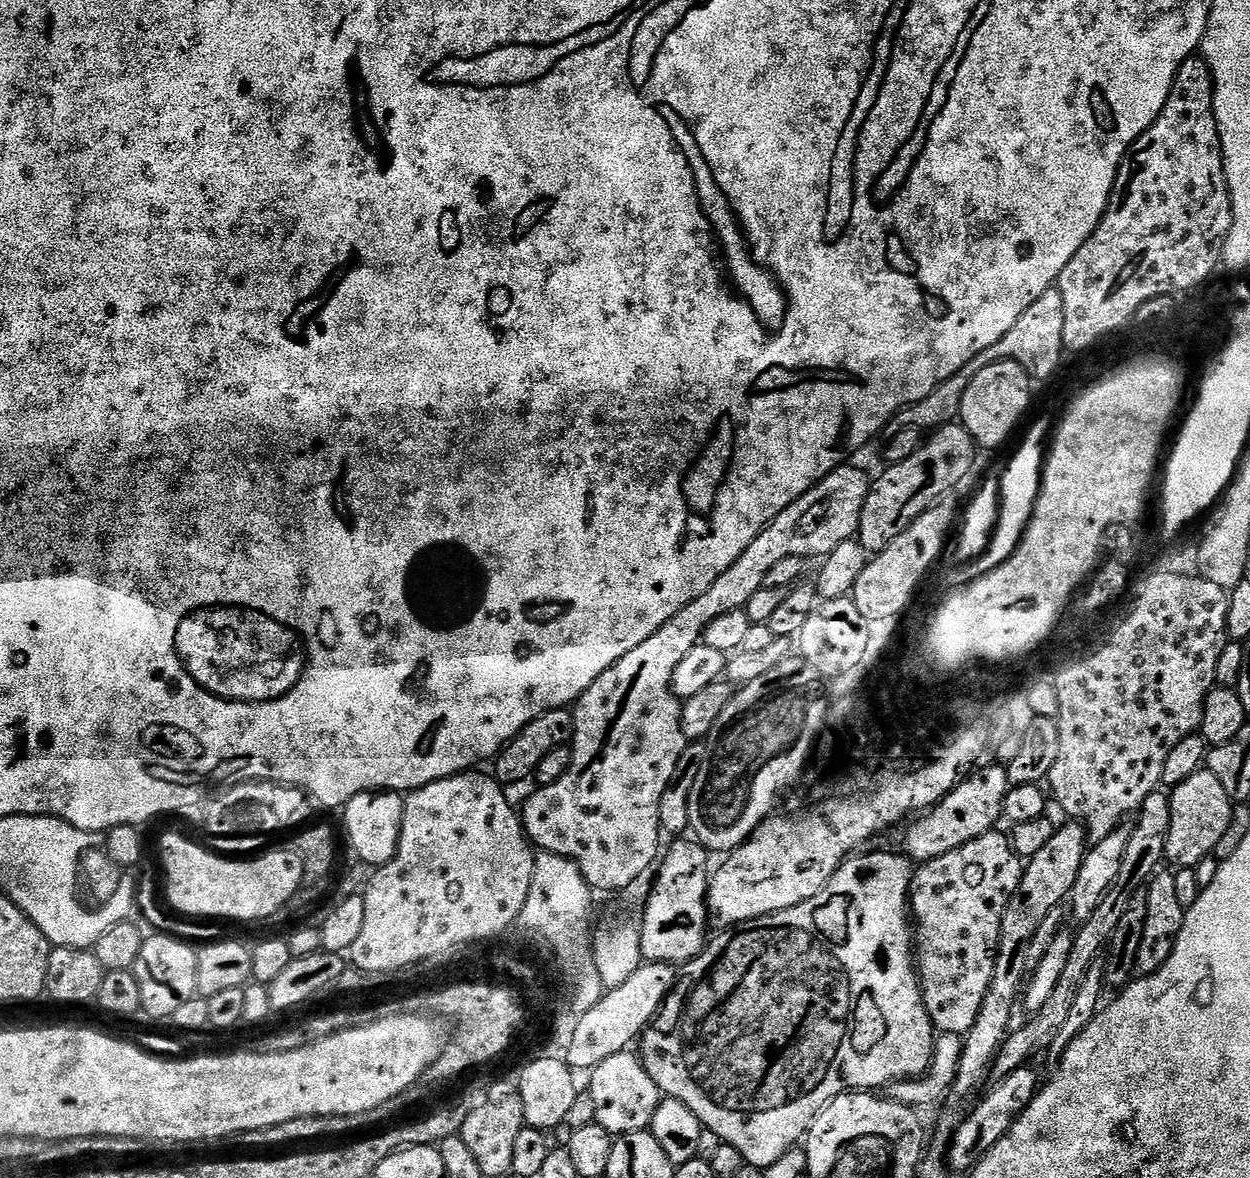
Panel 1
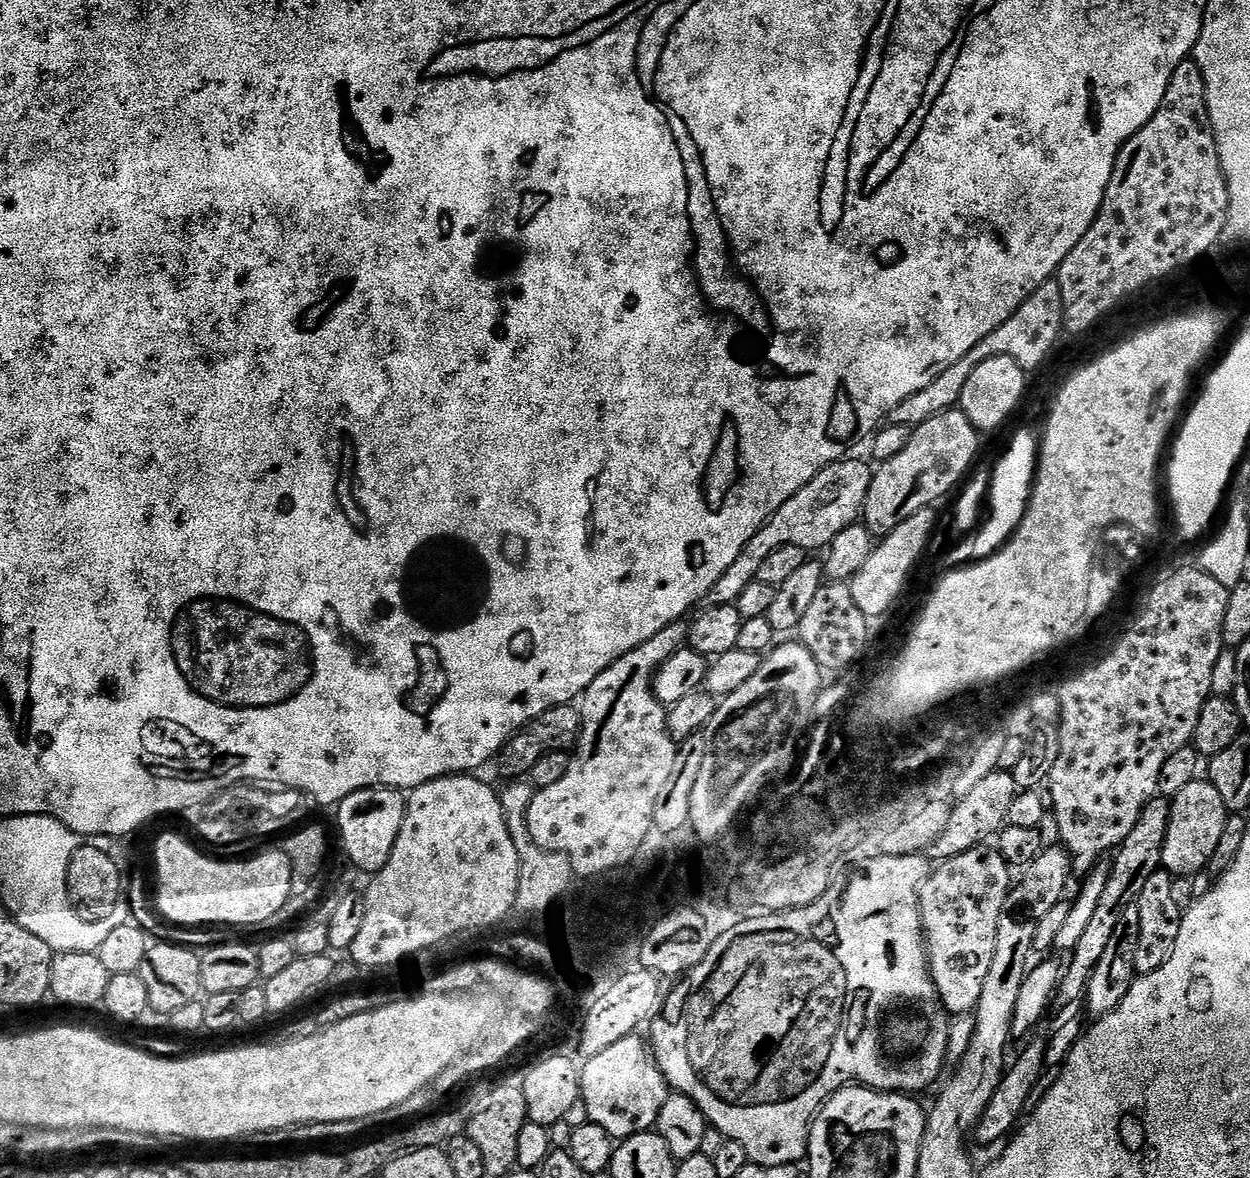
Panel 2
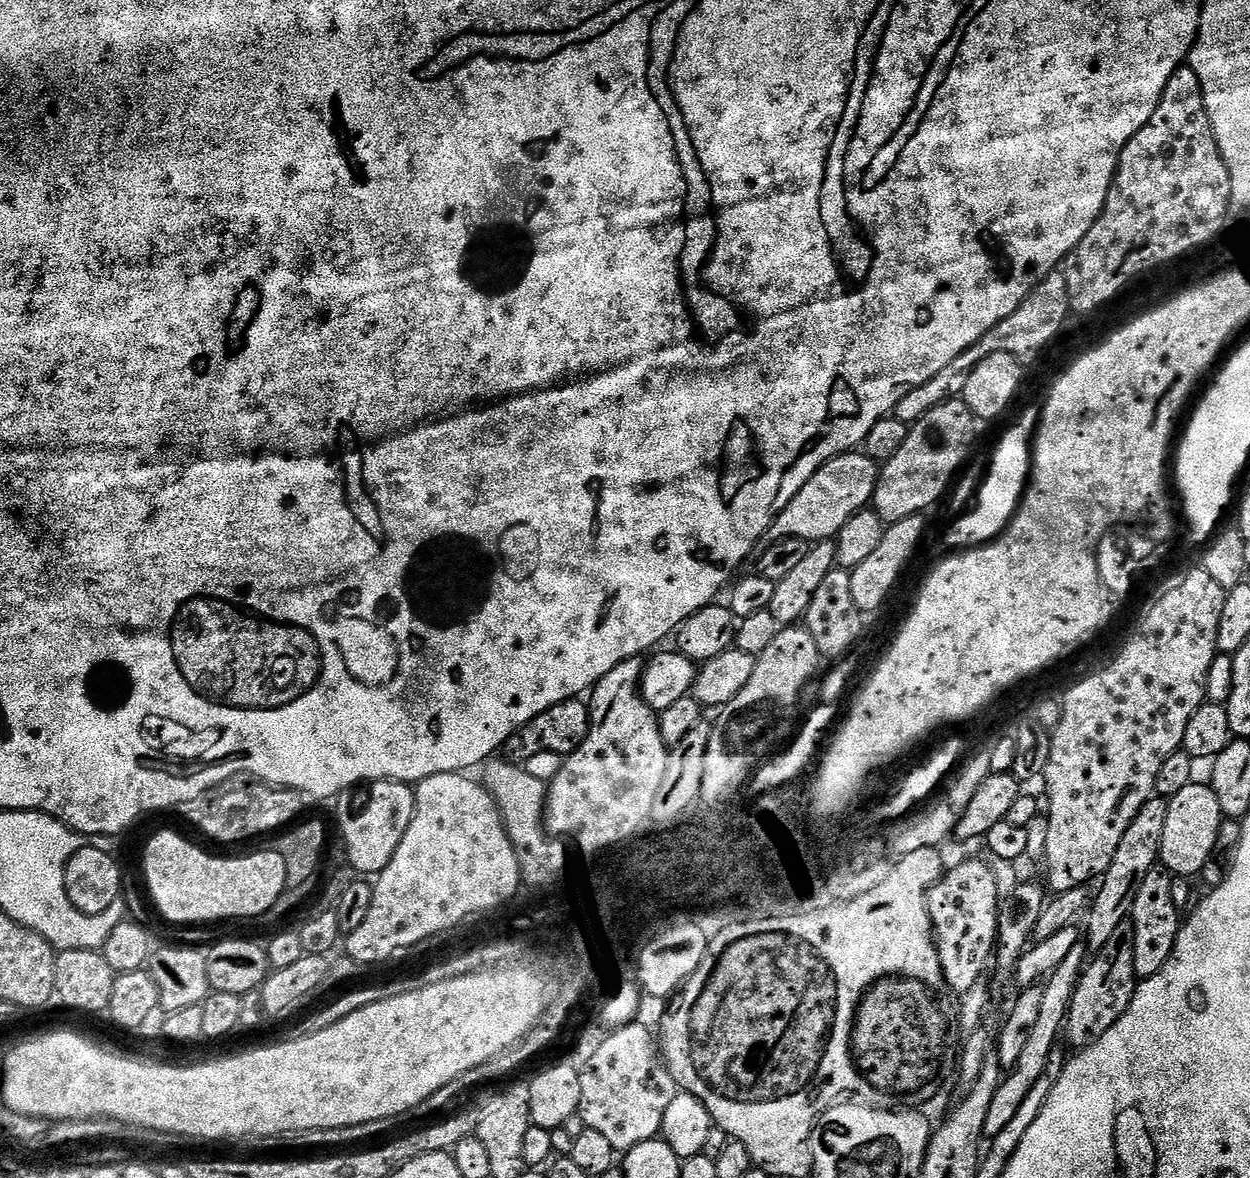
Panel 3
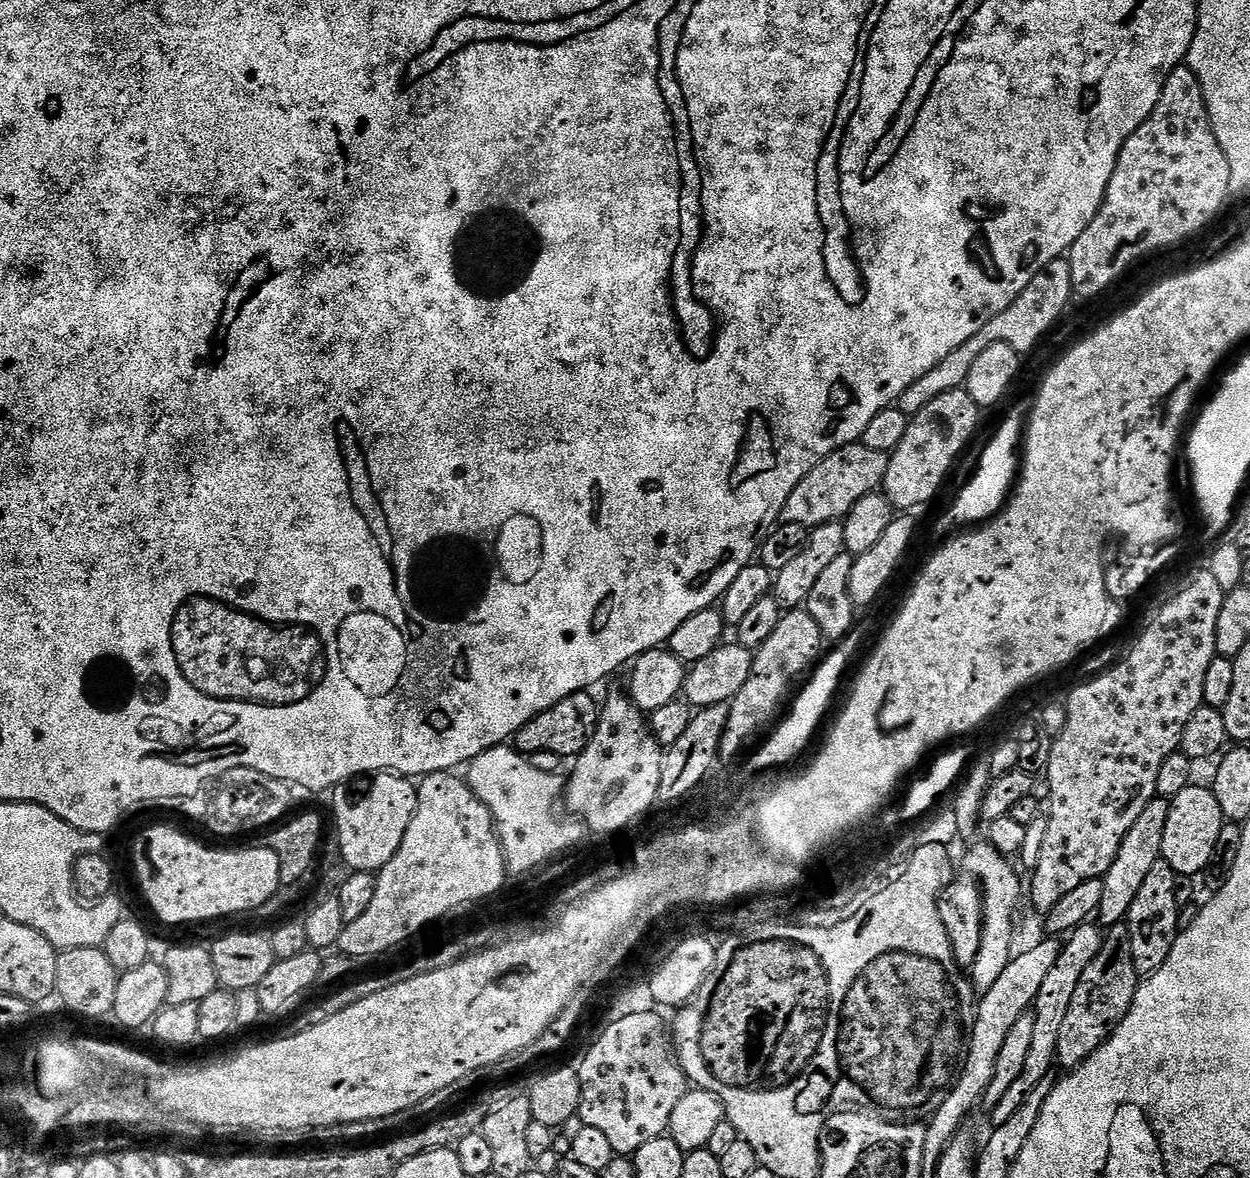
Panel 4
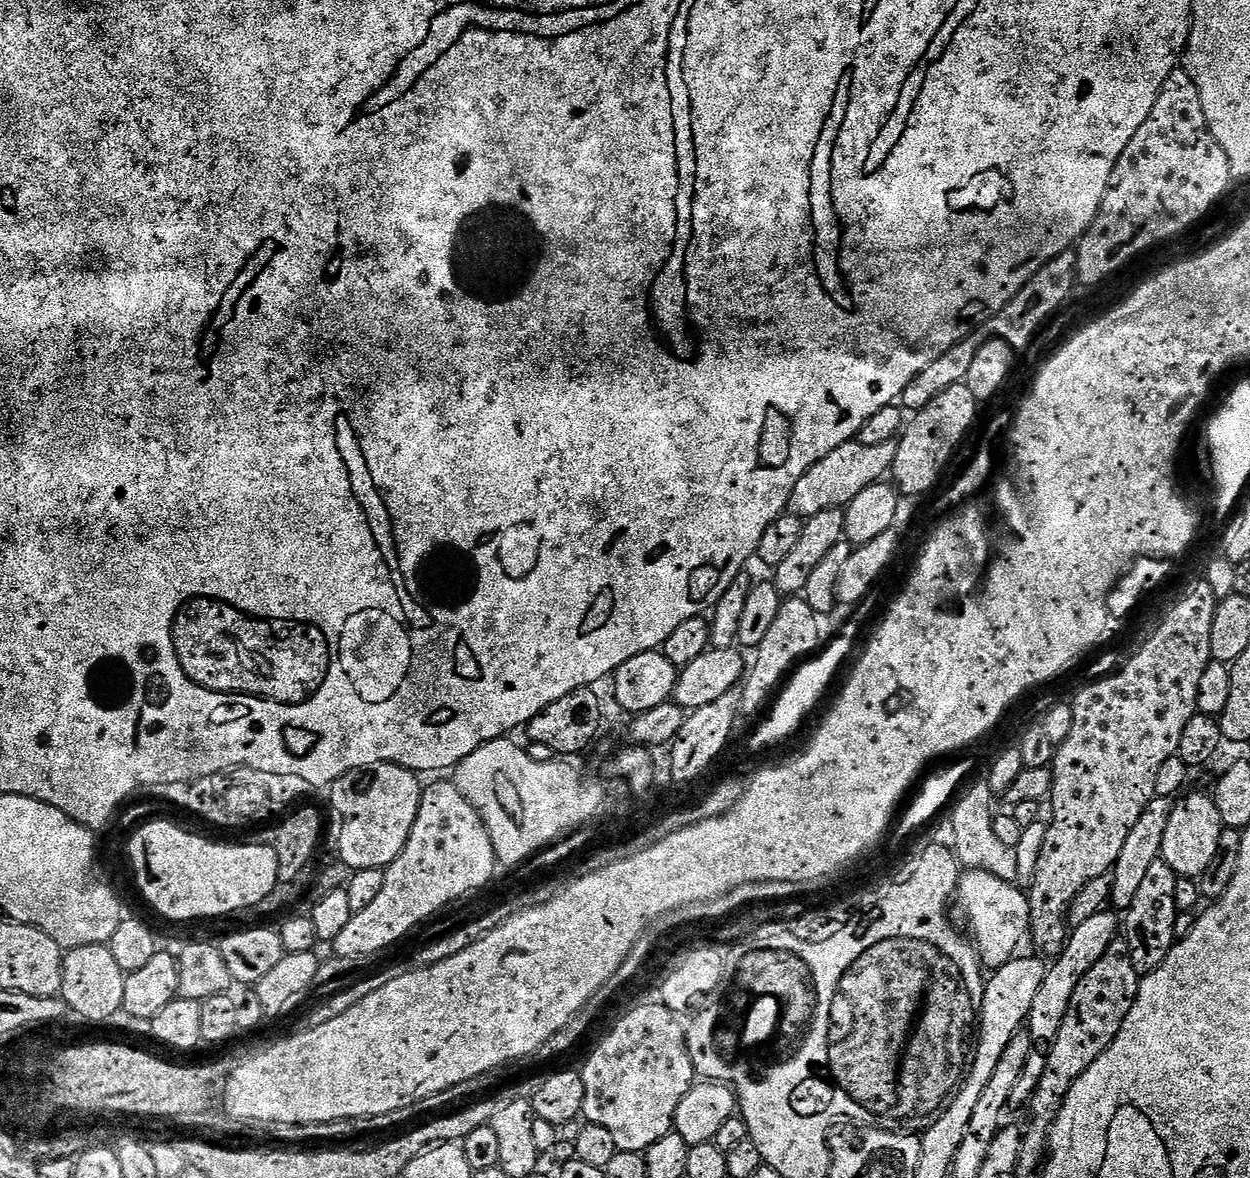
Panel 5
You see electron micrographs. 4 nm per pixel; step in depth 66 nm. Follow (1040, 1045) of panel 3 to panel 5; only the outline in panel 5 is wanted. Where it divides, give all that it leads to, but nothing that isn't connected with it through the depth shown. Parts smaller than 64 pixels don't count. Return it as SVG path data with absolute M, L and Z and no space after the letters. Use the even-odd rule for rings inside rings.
M1105 910L1094 914L1094 918L1088 919L1087 922L1082 922L1082 926L1071 929L1064 951L1055 957L1054 963L1049 967L1048 977L1044 980L1042 990L1038 998L1034 1000L1030 1017L1033 1029L1044 1027L1055 1030L1059 1028L1068 1013L1070 998L1074 998L1074 990L1078 990L1078 982L1082 982L1082 978L1092 969L1094 962L1098 962L1098 958L1102 958L1102 954L1106 954L1106 950L1118 938L1119 932L1116 931L1122 928L1122 924L1121 921L1120 924L1116 921L1115 915L1117 916L1115 911Z

